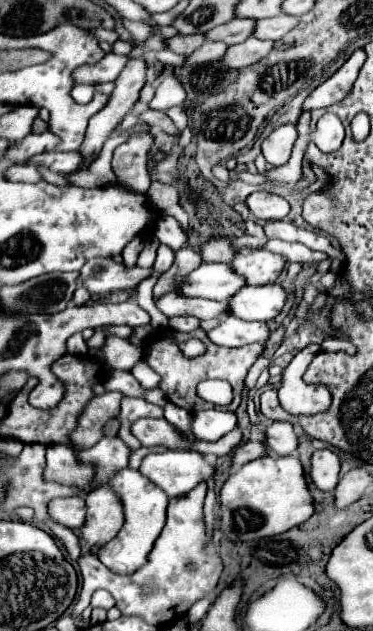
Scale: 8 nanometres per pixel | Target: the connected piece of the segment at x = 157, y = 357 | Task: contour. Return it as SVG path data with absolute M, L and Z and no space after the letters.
M195 330L191 334L181 334L181 332L175 332L175 342L169 342L165 340L163 336L161 338L155 338L149 346L149 352L145 356L147 364L161 376L161 390L165 392L165 396L185 408L185 410L191 410L191 412L199 412L199 410L205 410L205 408L219 408L211 402L205 402L197 396L197 384L203 382L203 380L209 380L209 378L219 378L219 380L227 380L233 388L233 402L229 406L225 406L225 410L229 412L235 412L237 406L239 406L239 394L243 390L243 380L249 372L249 368L253 366L255 358L263 352L263 344L249 344L249 346L239 346L239 348L223 348L223 346L217 346L213 342L207 344L207 350L201 354L201 356L195 356L195 358L187 358L177 342L187 342L191 338L199 338L199 340L207 340L207 334L203 330Z

